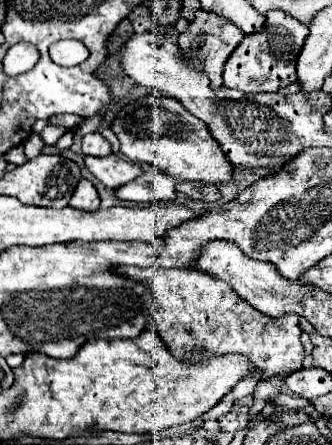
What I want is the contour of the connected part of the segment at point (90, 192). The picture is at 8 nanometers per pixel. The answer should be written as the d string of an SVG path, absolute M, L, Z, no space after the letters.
M82 179L70 199L70 207L76 207L76 209L84 209L84 211L94 211L98 209L100 205L100 197L98 197L98 191L96 187L88 181L88 179Z

